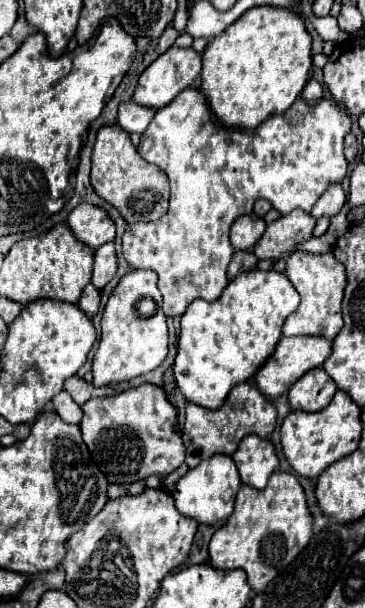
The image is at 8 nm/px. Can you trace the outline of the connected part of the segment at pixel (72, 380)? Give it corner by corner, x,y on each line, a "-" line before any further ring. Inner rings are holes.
73,375
65,381
65,391
75,399
75,403
85,405
89,399
93,397
107,397
107,395
115,395
113,387
95,387
91,383
87,383
81,375

